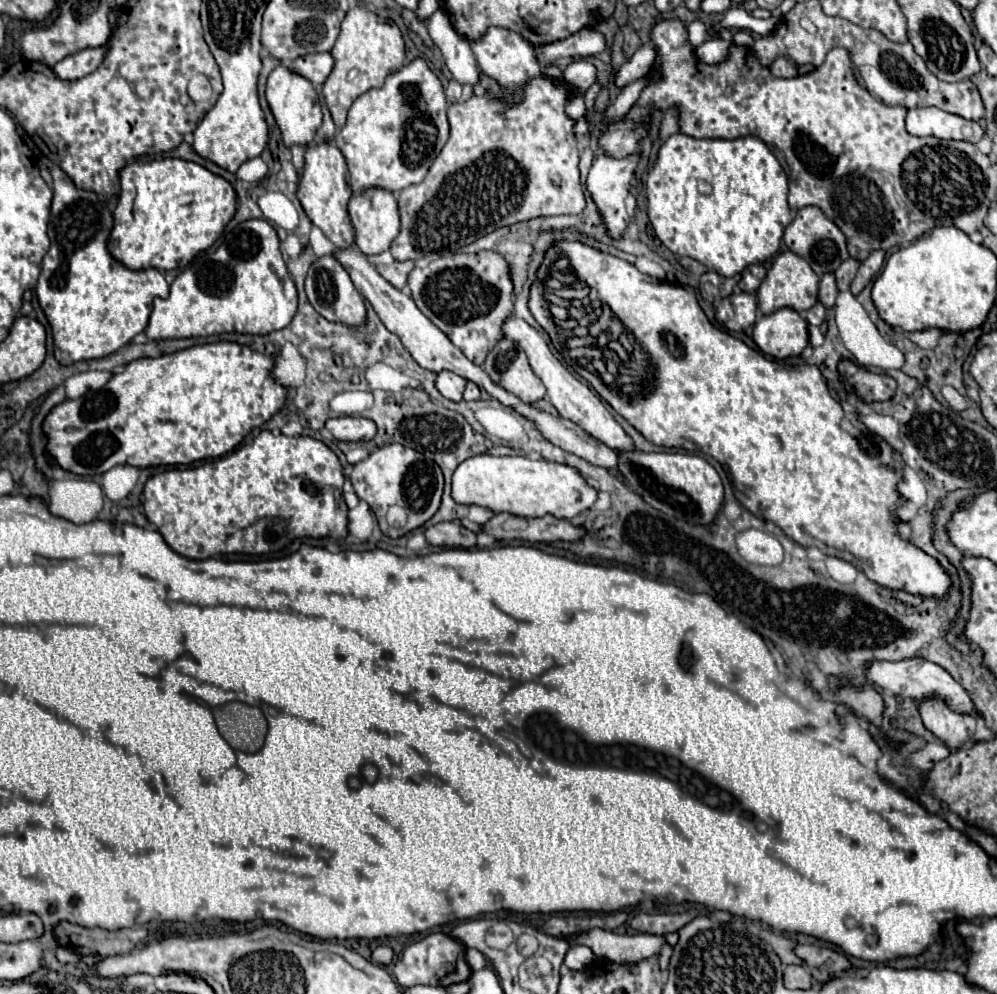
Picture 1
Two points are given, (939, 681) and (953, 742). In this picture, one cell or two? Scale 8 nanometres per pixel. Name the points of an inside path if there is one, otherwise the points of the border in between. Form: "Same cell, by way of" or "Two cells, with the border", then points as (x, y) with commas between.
Two cells, with the border (916, 703), (924, 698), (931, 697), (931, 695), (936, 695), (937, 697), (944, 697), (944, 700), (947, 700), (947, 703), (952, 708), (978, 715)

